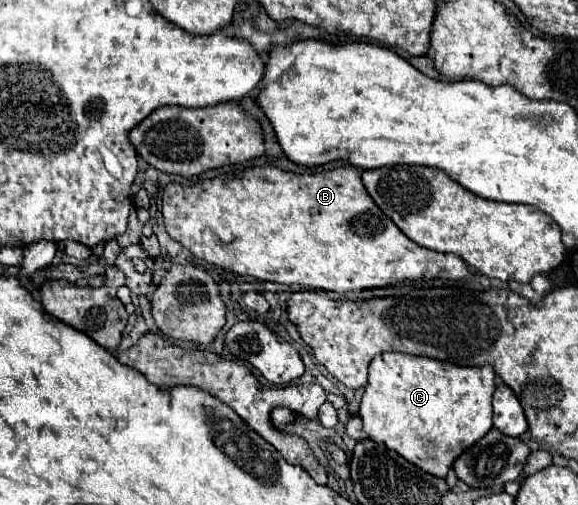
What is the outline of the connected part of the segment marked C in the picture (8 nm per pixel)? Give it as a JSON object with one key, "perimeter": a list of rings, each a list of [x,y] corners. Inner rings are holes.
{"perimeter":[[[381,353],[369,365],[369,381],[361,399],[359,417],[363,431],[375,443],[385,443],[391,451],[401,453],[403,459],[421,471],[445,479],[453,469],[455,459],[471,449],[493,427],[491,423],[491,395],[497,387],[491,365],[459,367],[429,357],[413,357],[403,353]]]}

